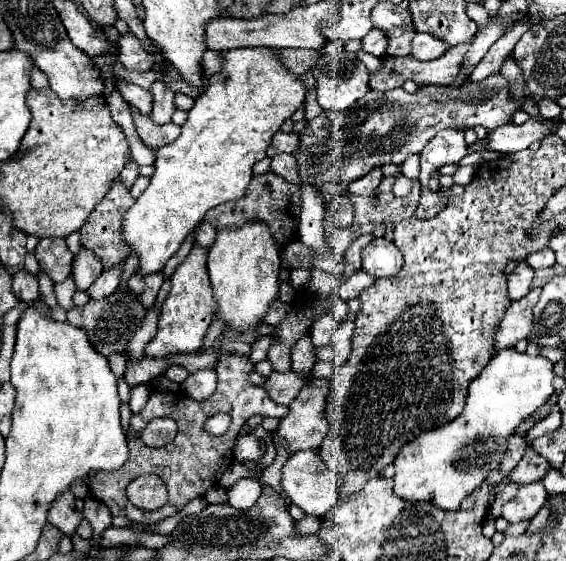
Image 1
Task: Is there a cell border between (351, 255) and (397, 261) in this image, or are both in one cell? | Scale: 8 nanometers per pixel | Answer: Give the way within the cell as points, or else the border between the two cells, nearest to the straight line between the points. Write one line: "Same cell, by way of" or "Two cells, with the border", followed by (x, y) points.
Two cells, with the border (361, 269), (362, 250), (375, 237)

